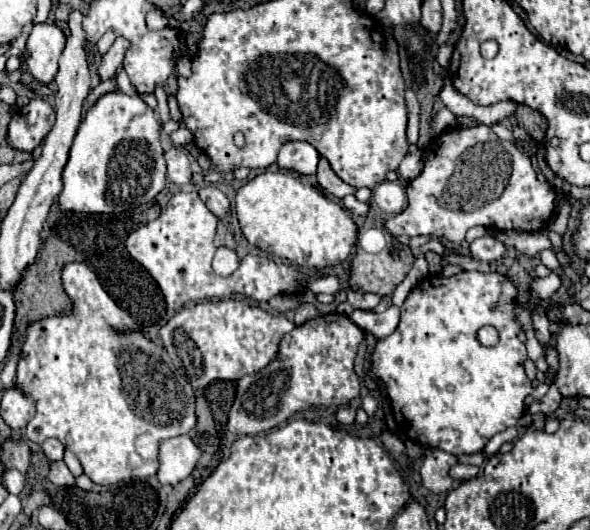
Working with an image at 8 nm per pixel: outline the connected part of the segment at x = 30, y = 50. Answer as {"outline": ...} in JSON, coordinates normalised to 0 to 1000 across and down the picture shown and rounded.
{"outline":[[[92,43],[58,47],[41,96],[41,119],[47,134],[68,157],[88,157],[98,134],[98,111],[112,85],[112,66]]]}

